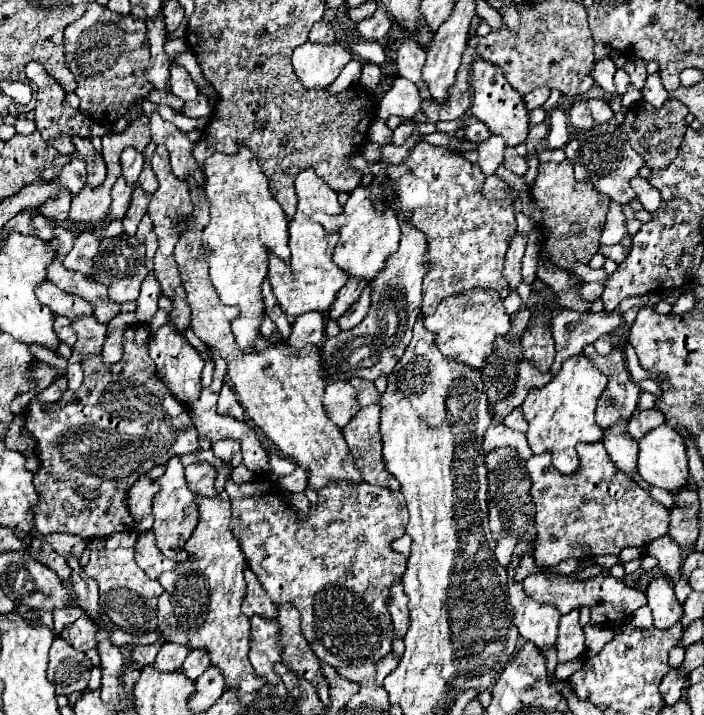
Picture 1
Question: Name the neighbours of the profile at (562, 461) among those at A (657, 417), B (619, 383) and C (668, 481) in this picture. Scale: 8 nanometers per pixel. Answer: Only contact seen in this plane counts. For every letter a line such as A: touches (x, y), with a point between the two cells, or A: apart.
A: apart
B: touches (601, 392)
C: apart

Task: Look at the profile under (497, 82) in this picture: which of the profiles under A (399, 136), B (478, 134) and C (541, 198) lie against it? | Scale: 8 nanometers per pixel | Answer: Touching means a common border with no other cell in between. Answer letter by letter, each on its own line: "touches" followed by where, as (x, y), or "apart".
A: apart
B: touches (481, 121)
C: apart

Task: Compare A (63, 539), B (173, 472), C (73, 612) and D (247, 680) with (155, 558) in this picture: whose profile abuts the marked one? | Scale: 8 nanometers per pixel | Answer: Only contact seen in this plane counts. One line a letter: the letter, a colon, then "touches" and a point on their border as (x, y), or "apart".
A: apart
B: touches (159, 549)
C: apart
D: touches (168, 570)

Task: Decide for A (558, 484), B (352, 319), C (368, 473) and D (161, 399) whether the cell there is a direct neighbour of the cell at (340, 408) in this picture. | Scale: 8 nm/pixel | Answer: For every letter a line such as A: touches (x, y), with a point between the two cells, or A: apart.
A: apart
B: apart
C: touches (351, 418)
D: apart

